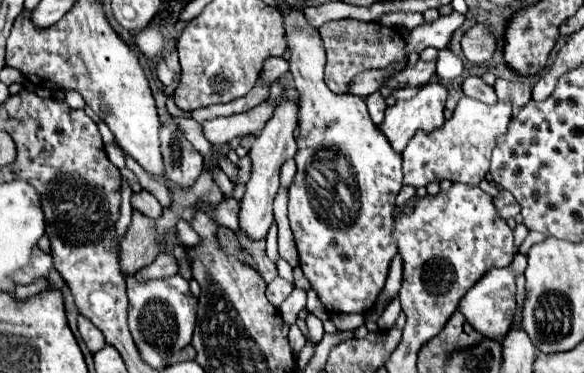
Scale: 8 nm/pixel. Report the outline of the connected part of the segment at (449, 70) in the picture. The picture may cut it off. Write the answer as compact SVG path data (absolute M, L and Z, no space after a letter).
M450 49L438 50L438 60L436 62L436 74L439 78L454 80L461 76L464 70L462 60Z

